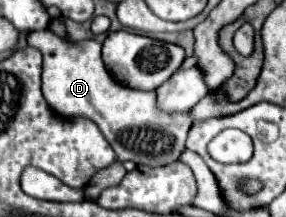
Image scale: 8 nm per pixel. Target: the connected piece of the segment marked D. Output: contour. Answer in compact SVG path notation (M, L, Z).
M46 29L29 32L27 44L42 51L42 93L44 93L46 101L50 103L50 107L54 111L58 111L58 115L64 115L64 117L88 117L88 119L92 119L96 125L100 125L100 131L104 133L104 137L108 139L108 143L112 145L112 149L118 155L118 161L114 165L98 171L92 177L90 185L86 187L86 199L96 201L98 193L102 189L118 185L122 179L122 173L124 173L124 167L122 167L124 161L134 161L136 165L148 165L148 167L162 167L162 165L170 165L170 163L178 161L180 153L184 151L184 141L186 141L188 129L192 127L190 111L166 113L166 111L158 109L158 105L156 105L156 91L134 91L132 87L118 83L112 77L112 73L104 67L102 45L94 39L63 41L50 29Z

